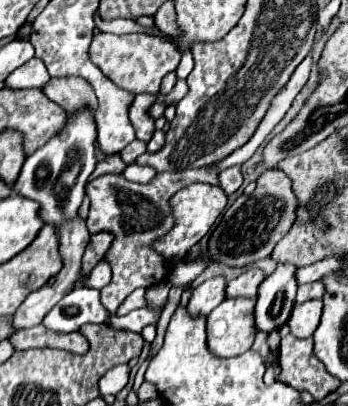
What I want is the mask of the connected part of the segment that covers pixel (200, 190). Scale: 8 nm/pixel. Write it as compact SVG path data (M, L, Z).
M191 184L171 198L171 208L175 216L175 228L169 234L165 234L161 240L157 240L153 248L159 254L167 256L167 260L177 262L177 260L183 260L187 250L195 246L209 232L209 228L215 224L219 214L227 208L227 196L221 188L209 186L209 184Z

